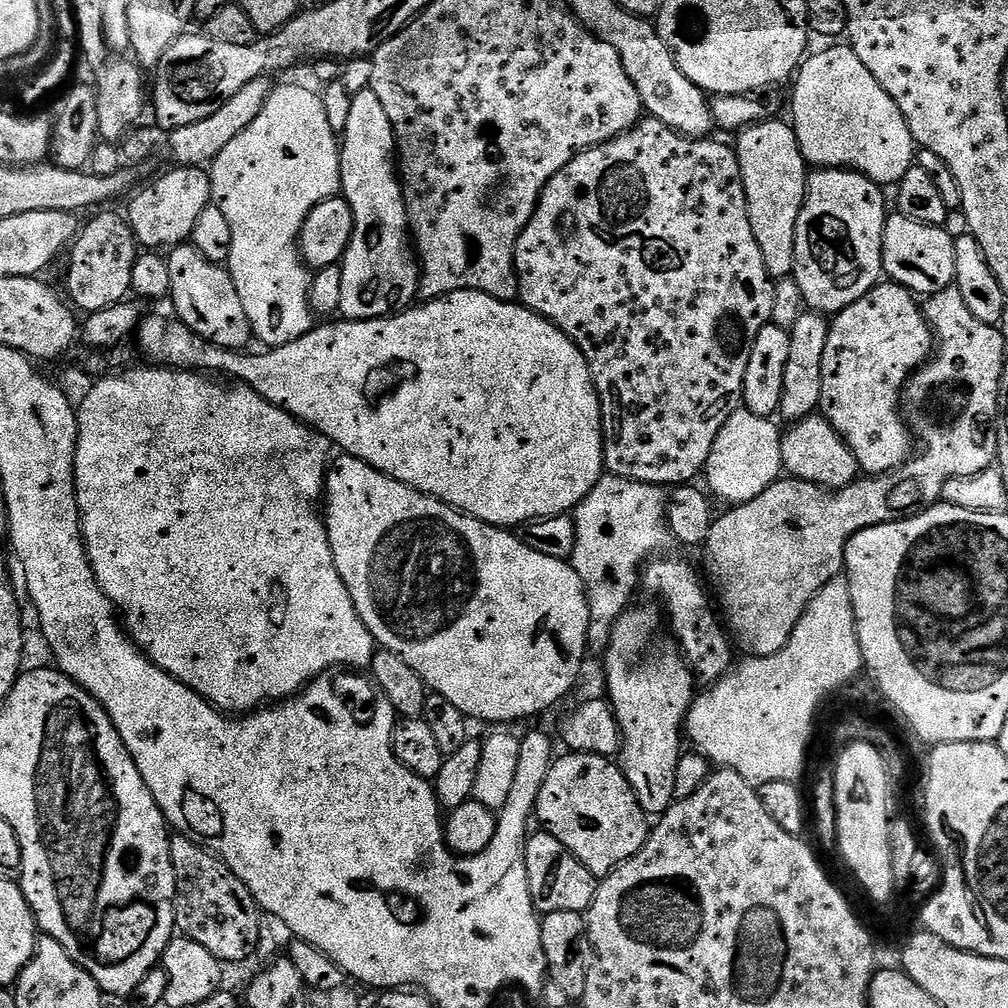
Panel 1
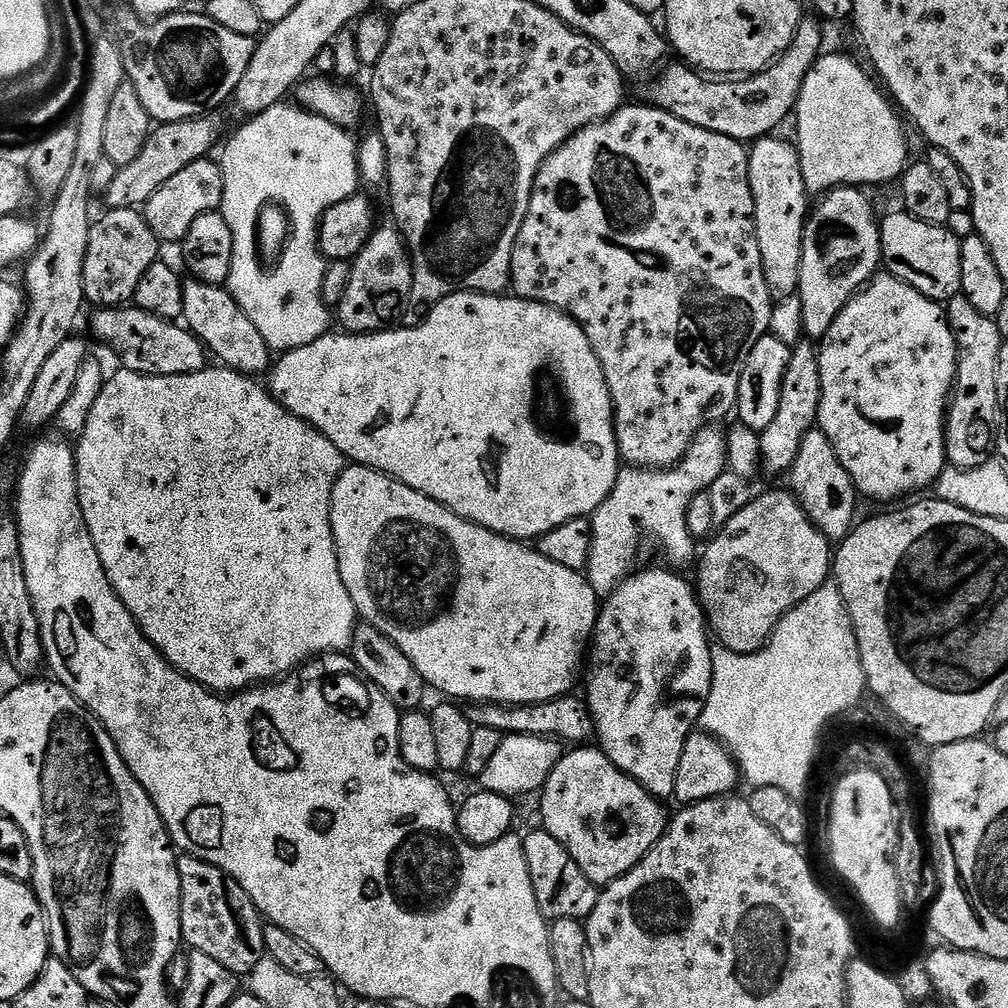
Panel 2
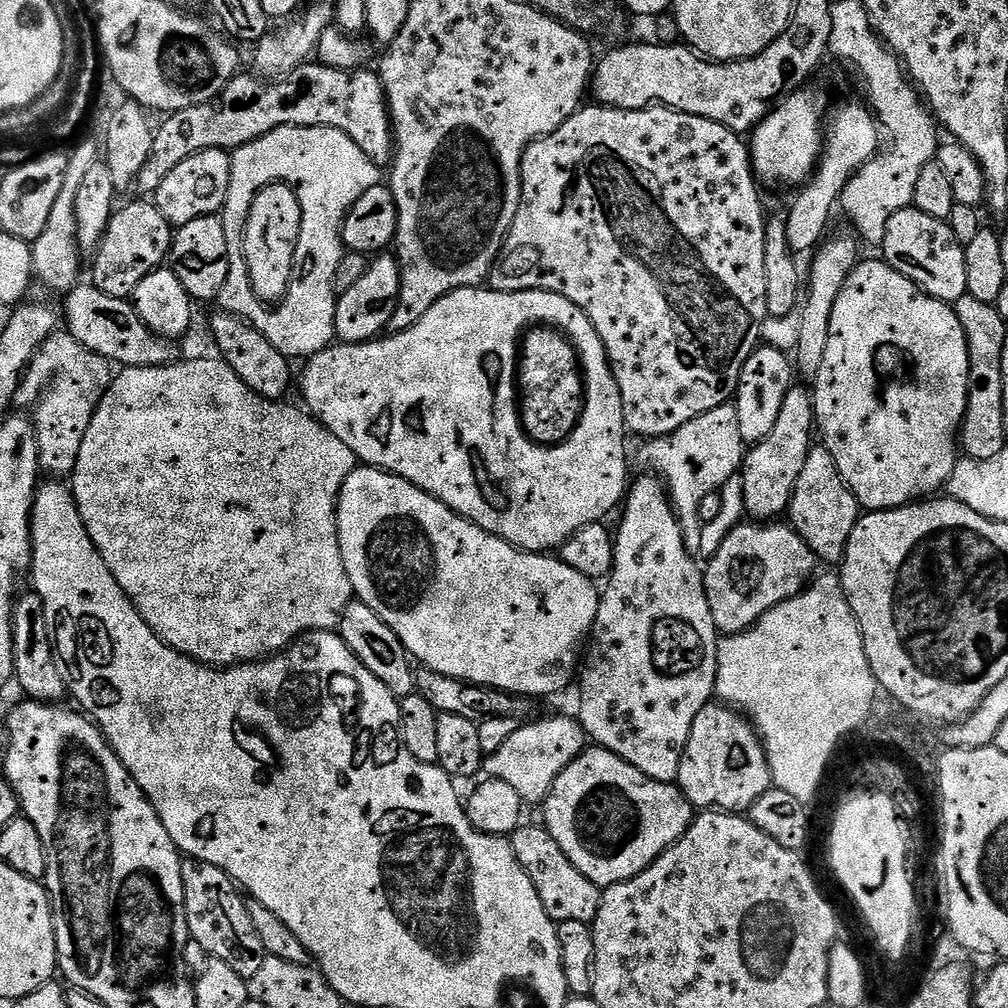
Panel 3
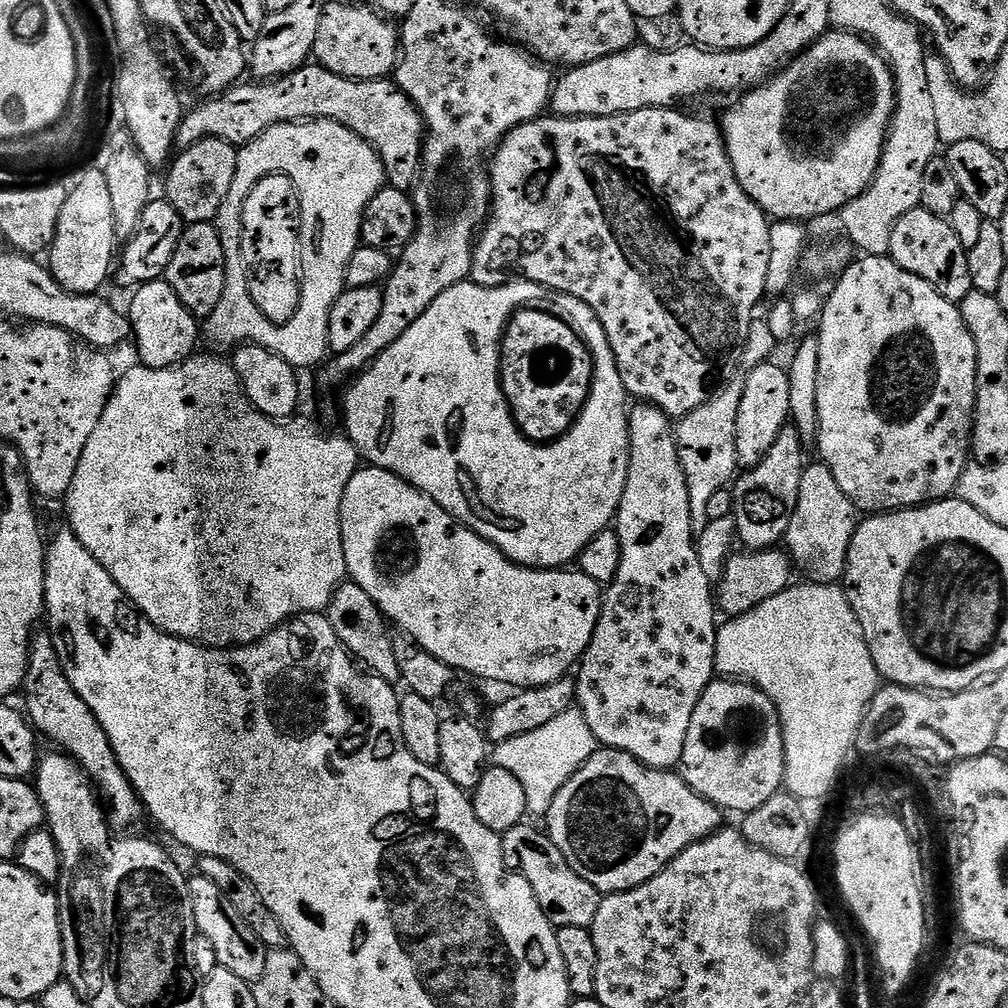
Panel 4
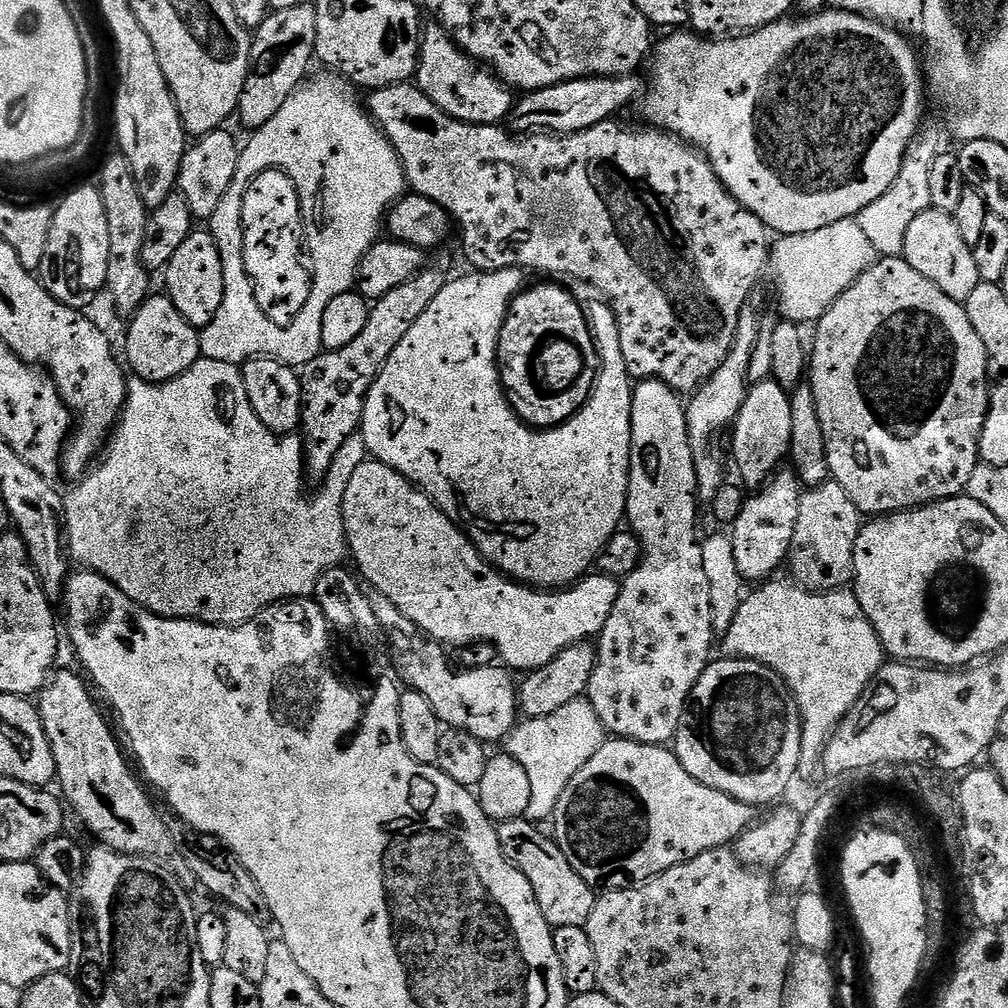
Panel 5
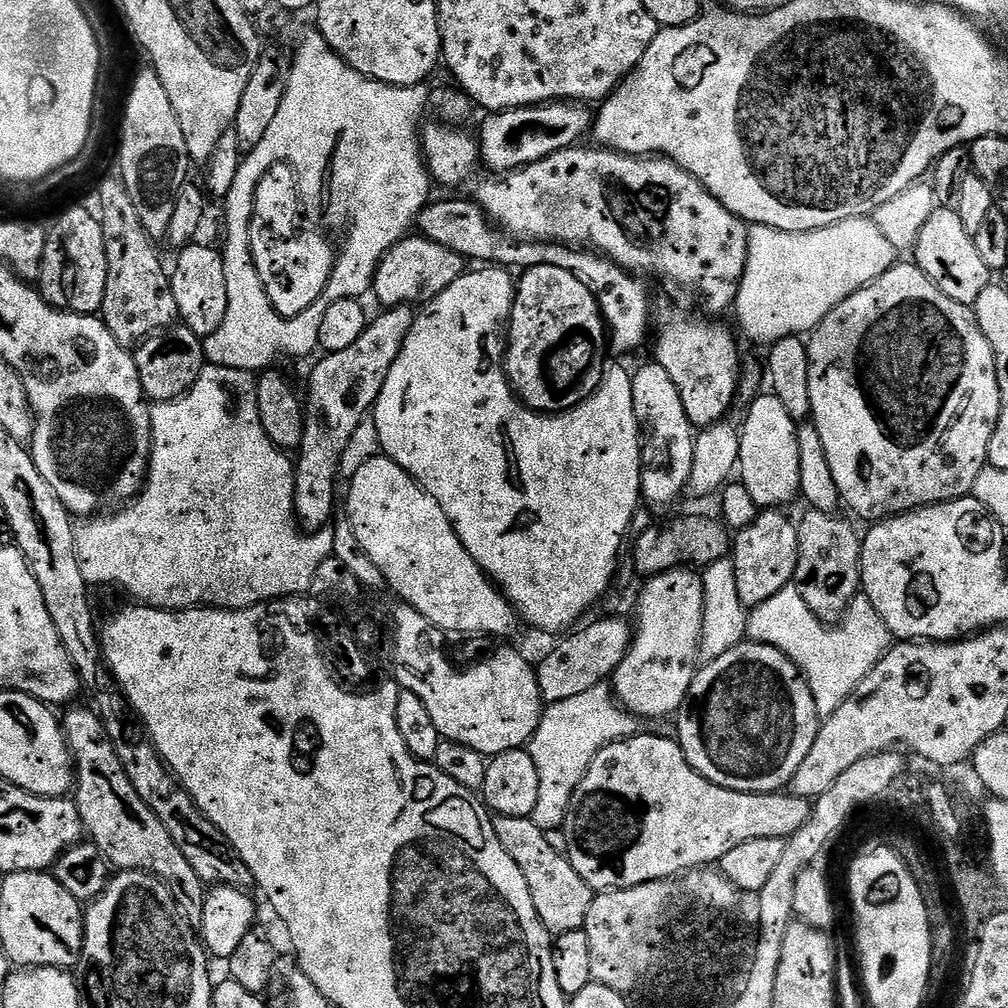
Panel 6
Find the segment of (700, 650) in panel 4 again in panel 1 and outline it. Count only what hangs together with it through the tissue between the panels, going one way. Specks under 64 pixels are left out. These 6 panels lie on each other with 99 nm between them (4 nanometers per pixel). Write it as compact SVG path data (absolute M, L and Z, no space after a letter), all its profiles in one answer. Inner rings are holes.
M629 607L618 618L602 657L602 667L608 683L606 699L620 727L620 769L630 782L645 816L659 818L676 800L676 771L682 755L680 736L682 740L688 712L698 696L698 684L692 669L675 651L652 656L649 660L644 657L660 628L660 620L662 624L662 616L652 608L636 607Z

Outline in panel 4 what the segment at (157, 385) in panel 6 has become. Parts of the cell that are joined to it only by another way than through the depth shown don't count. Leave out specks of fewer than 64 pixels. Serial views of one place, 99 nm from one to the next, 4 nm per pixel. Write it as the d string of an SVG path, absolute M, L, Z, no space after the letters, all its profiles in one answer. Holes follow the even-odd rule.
M161 278L149 284L142 284L136 292L127 318L134 340L136 336L139 363L145 368L173 368L174 365L187 360L197 351L196 339L201 339L202 336L197 317L193 316L190 310L186 310L186 306L182 306L182 298L174 294L167 279Z

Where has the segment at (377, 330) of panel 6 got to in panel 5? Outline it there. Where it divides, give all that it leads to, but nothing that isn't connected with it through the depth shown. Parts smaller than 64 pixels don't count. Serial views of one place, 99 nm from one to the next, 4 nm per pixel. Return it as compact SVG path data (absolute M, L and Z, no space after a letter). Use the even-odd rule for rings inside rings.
M425 267L410 282L402 282L402 286L394 286L390 294L371 305L366 327L362 334L342 346L342 350L333 352L321 351L310 363L305 364L300 372L302 386L302 414L299 431L304 432L304 464L308 467L307 475L313 476L316 482L323 481L328 475L330 466L334 466L334 458L342 450L342 442L346 438L360 432L360 423L364 417L364 403L370 394L370 386L382 374L390 354L394 354L394 346L406 338L410 326L426 314L426 306L438 298L446 283L446 275L440 268Z

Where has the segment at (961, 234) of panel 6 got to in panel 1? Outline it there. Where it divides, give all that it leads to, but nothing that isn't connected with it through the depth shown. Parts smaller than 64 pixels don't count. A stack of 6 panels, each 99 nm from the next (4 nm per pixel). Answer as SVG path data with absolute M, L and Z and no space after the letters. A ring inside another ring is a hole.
M892 214L885 219L882 234L882 262L884 276L891 283L901 284L920 298L927 298L946 291L956 282L954 274L954 246L956 241L947 228L922 226L910 218Z

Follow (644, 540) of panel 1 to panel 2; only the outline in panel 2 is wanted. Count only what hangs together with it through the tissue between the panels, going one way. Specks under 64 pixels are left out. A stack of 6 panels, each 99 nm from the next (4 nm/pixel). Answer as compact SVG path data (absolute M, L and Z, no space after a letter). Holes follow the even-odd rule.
M709 426L699 432L692 440L686 455L680 459L675 468L667 470L649 470L646 468L633 468L631 466L621 467L616 485L611 494L598 506L598 510L592 513L592 549L590 550L590 562L586 569L586 575L590 586L596 592L597 597L607 598L611 596L616 587L627 580L633 572L637 571L636 555L640 552L640 543L644 535L649 532L654 539L660 540L664 547L664 556L669 560L667 563L673 569L685 570L697 563L698 548L697 541L690 534L686 526L686 510L690 510L690 502L698 494L707 492L709 486L728 468L728 437L716 426Z

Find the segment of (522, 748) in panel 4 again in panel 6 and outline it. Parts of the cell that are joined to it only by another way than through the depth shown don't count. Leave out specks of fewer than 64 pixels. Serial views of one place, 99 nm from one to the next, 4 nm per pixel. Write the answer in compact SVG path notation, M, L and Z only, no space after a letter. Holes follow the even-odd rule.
M608 686L591 688L586 694L547 705L538 730L526 745L538 770L538 803L530 817L534 826L549 834L559 833L564 826L570 798L574 790L578 790L578 782L582 782L586 770L590 770L590 762L607 744L637 735L636 724L637 717L620 707Z

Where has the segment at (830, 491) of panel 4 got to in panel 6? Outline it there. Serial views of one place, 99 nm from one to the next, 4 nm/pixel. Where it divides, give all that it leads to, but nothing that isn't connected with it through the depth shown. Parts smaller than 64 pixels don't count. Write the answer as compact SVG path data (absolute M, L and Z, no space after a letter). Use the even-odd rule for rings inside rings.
M805 511L805 516L798 520L798 566L794 590L802 594L802 602L825 624L838 624L850 602L861 591L860 574L862 557L860 546L861 533L852 529L851 519L843 520L840 514L831 512Z

